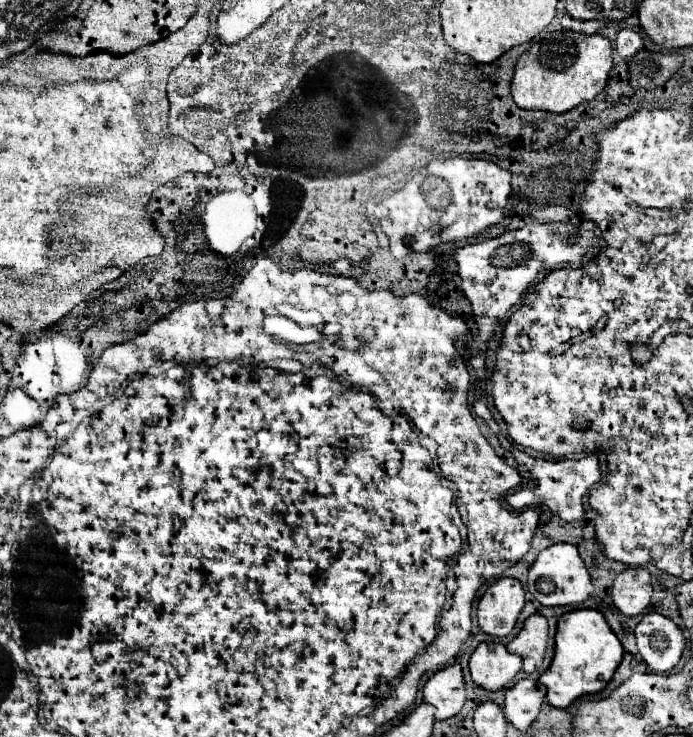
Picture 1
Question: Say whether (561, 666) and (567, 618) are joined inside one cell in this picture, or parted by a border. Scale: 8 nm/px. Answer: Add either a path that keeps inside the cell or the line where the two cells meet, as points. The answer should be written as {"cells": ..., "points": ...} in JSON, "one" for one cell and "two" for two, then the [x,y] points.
{"cells":"one","points":[[571,642]]}

